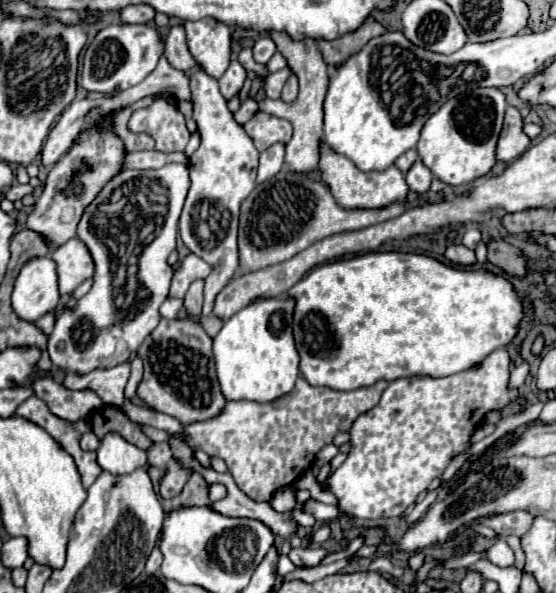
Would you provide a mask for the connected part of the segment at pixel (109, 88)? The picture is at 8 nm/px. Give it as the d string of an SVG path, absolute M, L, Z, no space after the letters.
M148 24L106 26L96 34L96 38L92 40L92 44L84 54L82 86L88 92L102 92L102 94L136 86L156 68L162 54L164 54L164 40L154 26Z

